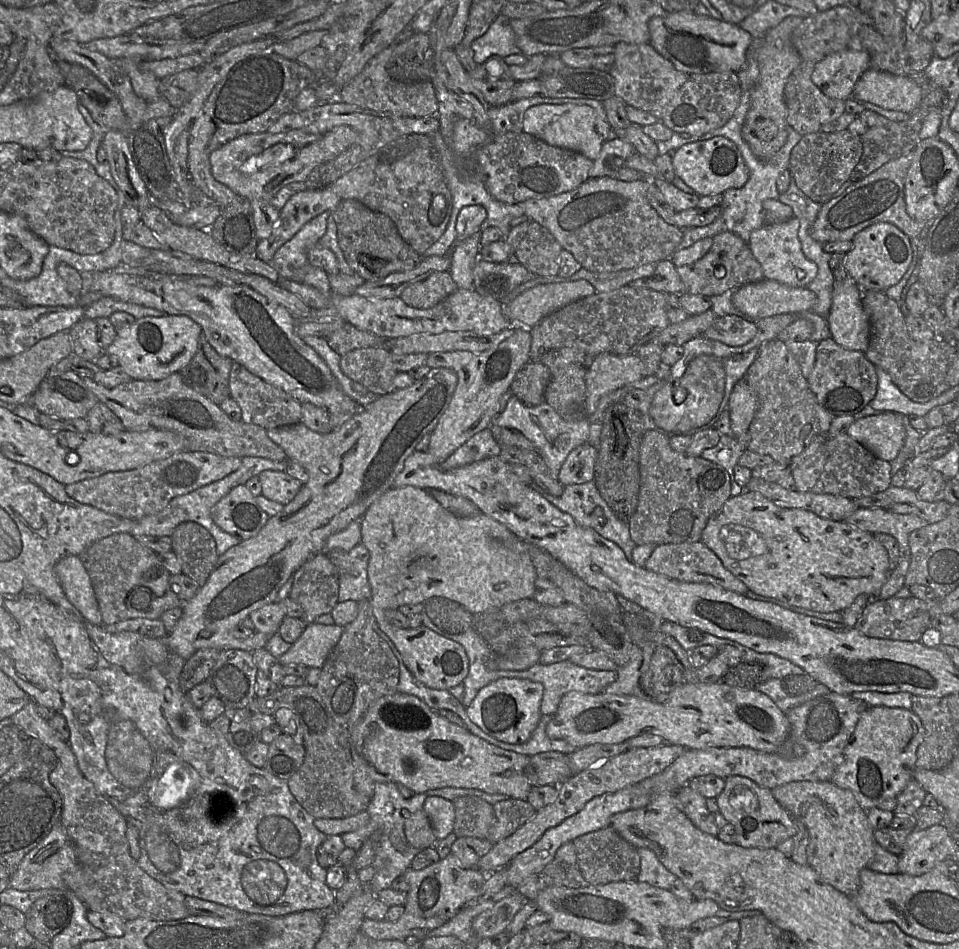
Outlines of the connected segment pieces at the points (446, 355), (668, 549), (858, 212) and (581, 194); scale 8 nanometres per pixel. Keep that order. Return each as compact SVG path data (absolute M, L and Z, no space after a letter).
M516 327L513 334L496 347L480 353L469 351L435 352L427 355L429 368L449 368L457 374L457 384L450 402L430 433L427 452L439 465L477 432L488 428L498 412L499 399L509 390L516 371L529 360L529 329Z
M701 541L658 545L647 559L646 570L687 583L707 583L745 595L749 589L722 564L717 555Z
M913 151L891 160L862 180L852 183L840 196L822 204L811 227L811 237L821 244L852 241L857 233L879 222L893 224L908 238L917 237L927 223L912 219L906 210L904 179L912 159Z
M608 176L589 178L570 191L546 198L530 198L519 205L524 210L524 215L548 229L561 247L570 252L582 268L596 273L632 269L671 259L682 239L683 229L667 224L649 204L646 193L651 180L642 178L625 182Z

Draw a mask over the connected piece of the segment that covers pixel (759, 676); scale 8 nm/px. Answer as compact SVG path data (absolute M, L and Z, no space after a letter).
M740 662L730 667L719 679L719 682L732 687L751 690L769 679L769 671L764 664L760 662Z

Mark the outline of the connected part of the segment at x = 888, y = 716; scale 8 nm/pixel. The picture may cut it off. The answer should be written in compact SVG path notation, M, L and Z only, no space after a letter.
M869 706L861 713L844 748L843 762L831 781L850 790L865 811L878 807L882 801L896 798L913 777L916 752L923 736L923 724L911 709Z

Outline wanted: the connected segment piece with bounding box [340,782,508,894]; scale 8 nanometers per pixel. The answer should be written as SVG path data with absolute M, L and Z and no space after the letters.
M376 782L373 797L366 809L369 814L369 822L355 831L340 835L345 846L355 851L361 848L366 839L371 838L375 841L375 857L371 864L375 869L375 875L369 883L369 887L375 894L383 889L390 888L392 882L410 868L412 860L421 851L411 846L406 839L404 818L401 815L403 809L407 809L410 813L423 809L424 801L428 796L439 796L451 801L462 796L476 796L491 805L508 799L504 794L490 794L478 789L455 787L431 789L424 793L414 793L410 798L404 798L399 793L397 786L398 784L394 782Z

